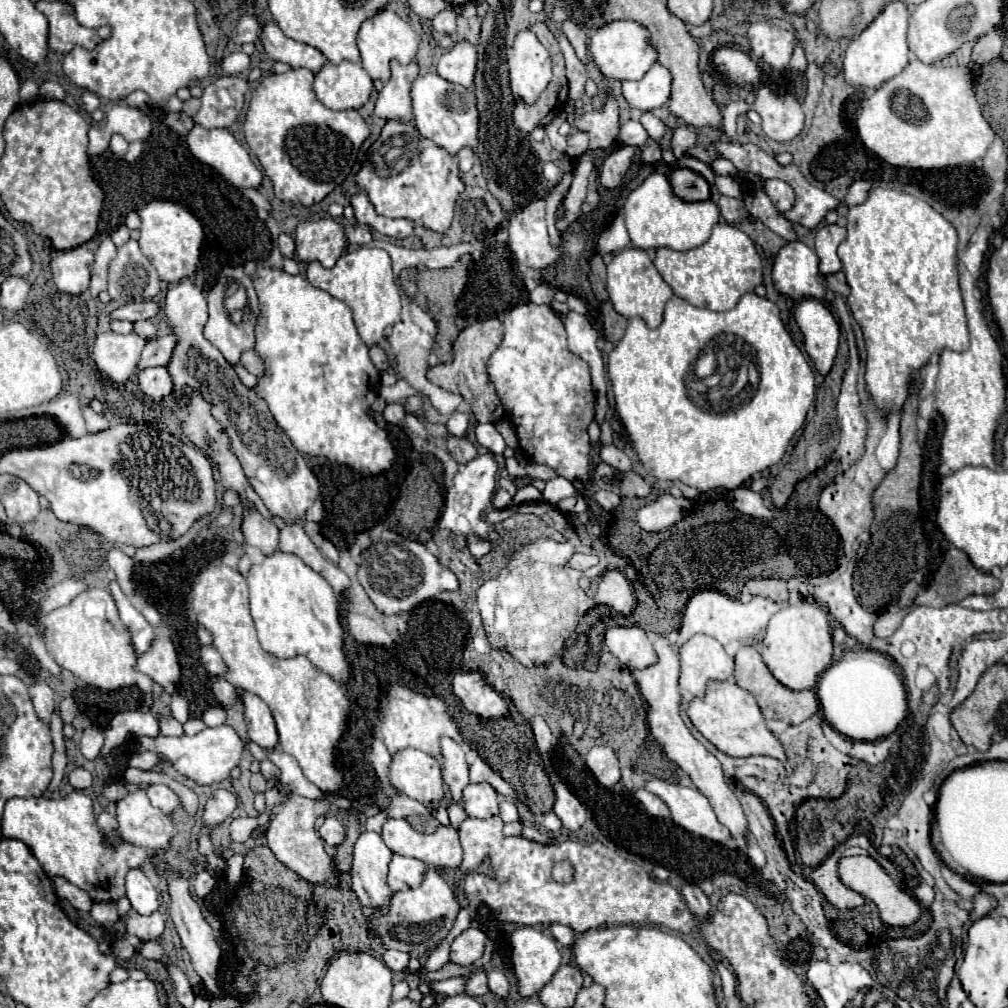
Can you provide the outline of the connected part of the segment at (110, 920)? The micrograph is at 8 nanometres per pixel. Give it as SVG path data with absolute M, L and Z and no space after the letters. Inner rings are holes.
M96 902L96 904L92 906L90 914L92 914L92 918L94 918L98 924L102 924L102 926L104 926L104 924L114 924L116 918L118 918L114 902Z

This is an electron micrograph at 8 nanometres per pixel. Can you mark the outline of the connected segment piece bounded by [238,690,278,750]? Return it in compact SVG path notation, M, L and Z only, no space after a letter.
M242 690L238 698L244 704L244 720L248 726L248 738L256 742L258 746L262 746L264 750L276 748L278 732L276 732L270 708L256 694L248 690Z

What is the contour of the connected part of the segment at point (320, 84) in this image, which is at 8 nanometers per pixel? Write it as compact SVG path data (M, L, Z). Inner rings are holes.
M354 62L324 64L314 78L314 92L330 110L358 110L368 102L372 88L368 72Z

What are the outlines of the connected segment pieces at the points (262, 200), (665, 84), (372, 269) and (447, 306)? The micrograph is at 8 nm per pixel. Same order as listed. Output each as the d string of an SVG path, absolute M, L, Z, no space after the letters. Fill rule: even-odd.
M242 190L244 192L244 196L246 198L250 198L250 202L256 206L256 208L264 208L264 210L272 210L272 204L270 204L270 200L264 196L264 194L260 194L258 190Z
M654 64L638 82L622 82L624 98L638 110L656 110L670 98L670 72L662 64Z
M362 246L356 252L342 254L332 270L320 266L318 262L310 262L306 276L312 286L322 288L348 304L354 314L358 334L366 346L376 346L386 336L386 328L390 328L400 318L400 294L394 284L392 264L386 250Z
M462 256L452 268L442 268L442 270L428 270L428 268L408 268L402 270L400 274L400 284L402 290L406 292L406 296L416 302L418 306L422 306L422 310L426 310L438 324L438 338L436 338L436 356L440 358L440 362L450 362L452 360L452 344L458 336L458 328L454 322L456 316L456 300L460 296L460 292L464 290L468 276L470 276L470 268L472 268L472 258L470 256Z

